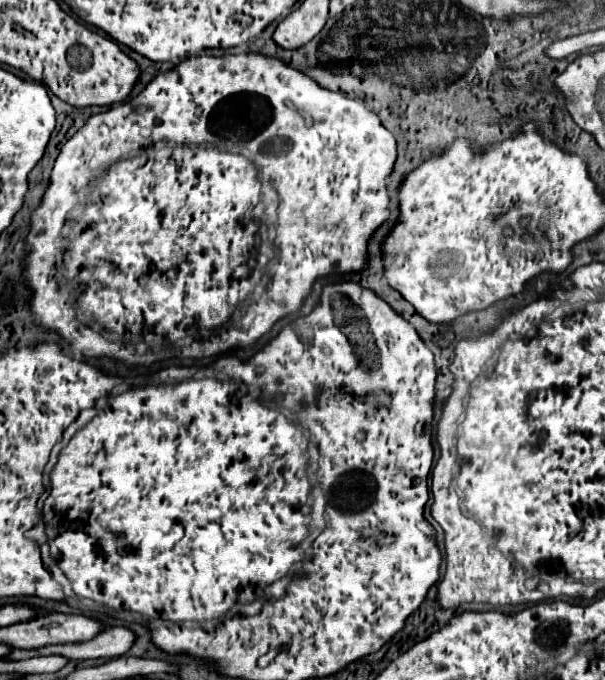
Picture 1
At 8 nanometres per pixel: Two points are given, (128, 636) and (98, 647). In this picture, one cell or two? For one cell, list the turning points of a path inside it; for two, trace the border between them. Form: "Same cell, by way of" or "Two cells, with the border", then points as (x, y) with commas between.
Same cell, by way of (112, 648)

